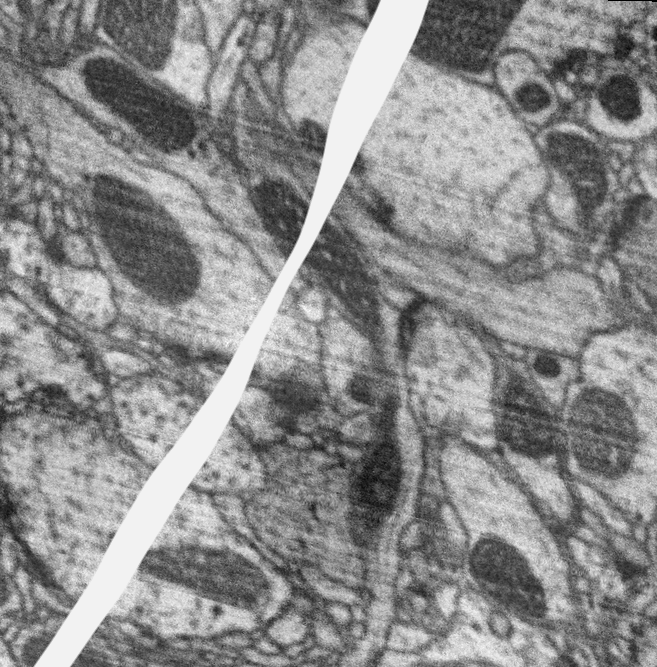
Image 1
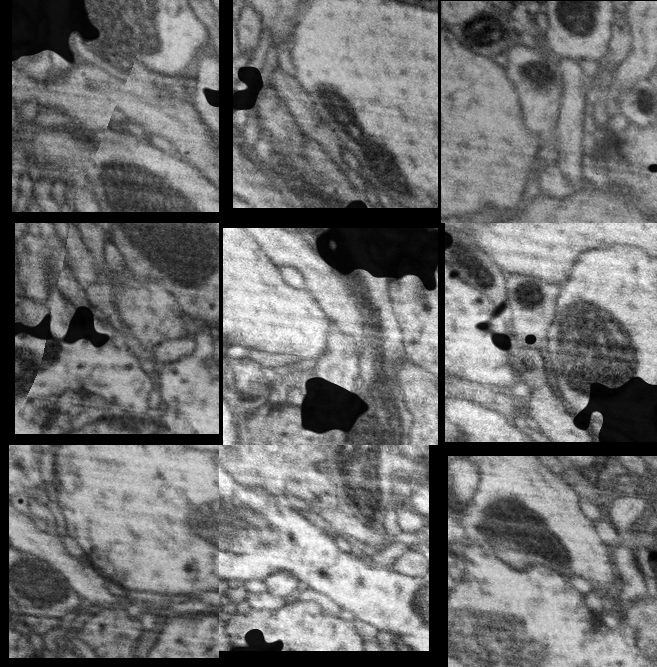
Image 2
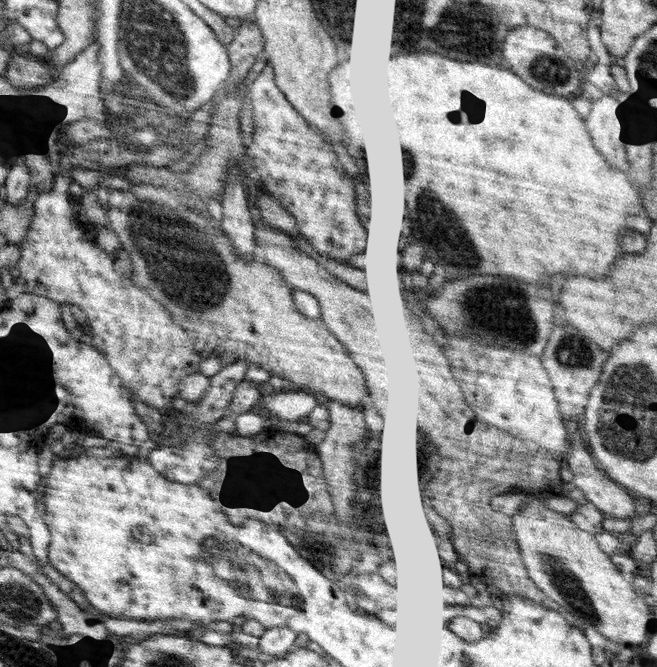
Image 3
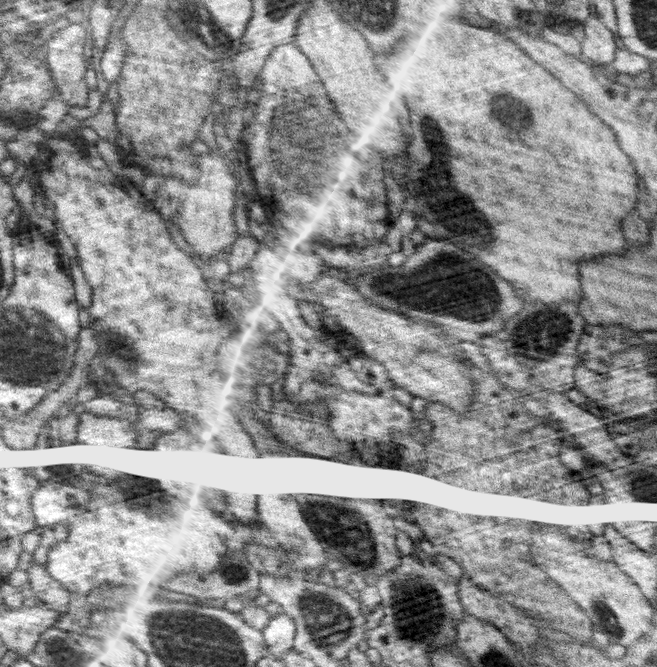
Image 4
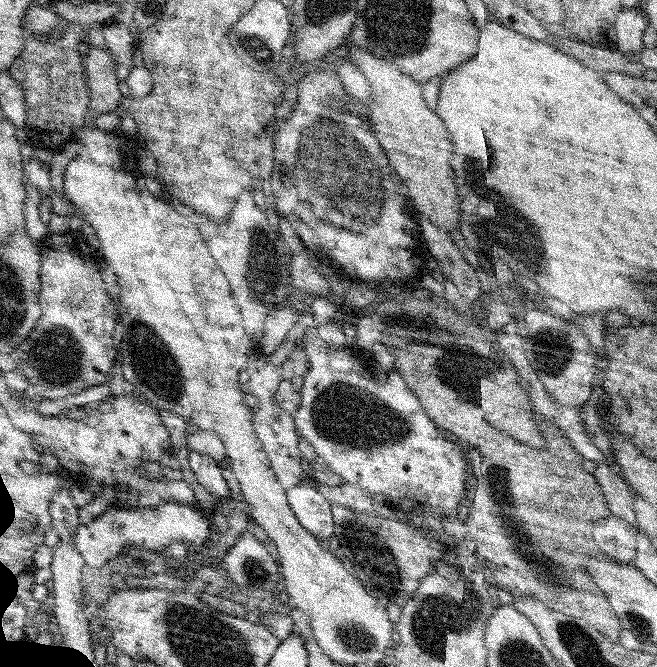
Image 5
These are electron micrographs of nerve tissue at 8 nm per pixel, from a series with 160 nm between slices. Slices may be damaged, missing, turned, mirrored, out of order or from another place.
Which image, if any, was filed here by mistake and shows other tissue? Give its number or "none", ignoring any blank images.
none

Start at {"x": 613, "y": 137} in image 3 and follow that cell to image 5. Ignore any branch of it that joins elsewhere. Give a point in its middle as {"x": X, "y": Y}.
{"x": 629, "y": 27}

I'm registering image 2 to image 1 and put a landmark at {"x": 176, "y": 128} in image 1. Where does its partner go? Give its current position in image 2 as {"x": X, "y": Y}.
{"x": 170, "y": 104}

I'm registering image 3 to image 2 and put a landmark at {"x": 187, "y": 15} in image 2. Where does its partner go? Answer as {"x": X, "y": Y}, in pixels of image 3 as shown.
{"x": 209, "y": 51}

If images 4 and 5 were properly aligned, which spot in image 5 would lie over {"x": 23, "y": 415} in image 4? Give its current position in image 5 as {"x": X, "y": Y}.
{"x": 52, "y": 419}

